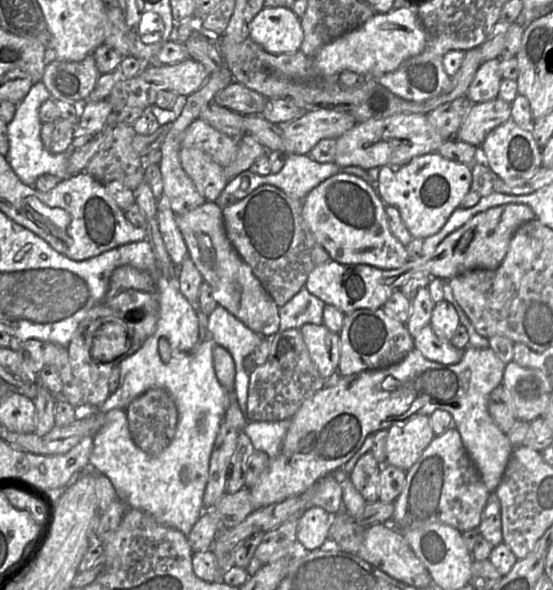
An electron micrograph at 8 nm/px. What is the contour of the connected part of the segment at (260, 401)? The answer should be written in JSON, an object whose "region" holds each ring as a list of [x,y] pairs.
{"region":[[[299,329],[278,332],[273,337],[265,339],[270,339],[270,350],[267,360],[261,366],[256,366],[249,375],[246,412],[248,422],[275,422],[291,419],[308,398],[325,388],[325,379],[320,376],[313,364]]]}

